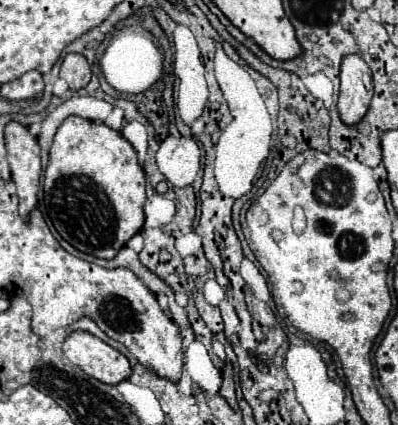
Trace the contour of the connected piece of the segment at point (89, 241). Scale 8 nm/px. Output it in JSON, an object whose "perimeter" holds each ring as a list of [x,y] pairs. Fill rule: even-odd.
{"perimeter":[[[69,116],[59,126],[55,140],[49,150],[49,162],[43,176],[45,190],[45,208],[47,214],[63,240],[73,248],[99,256],[113,258],[125,242],[143,228],[143,204],[145,204],[145,172],[137,162],[137,152],[117,130],[109,128],[103,122],[89,122],[79,116]]]}

